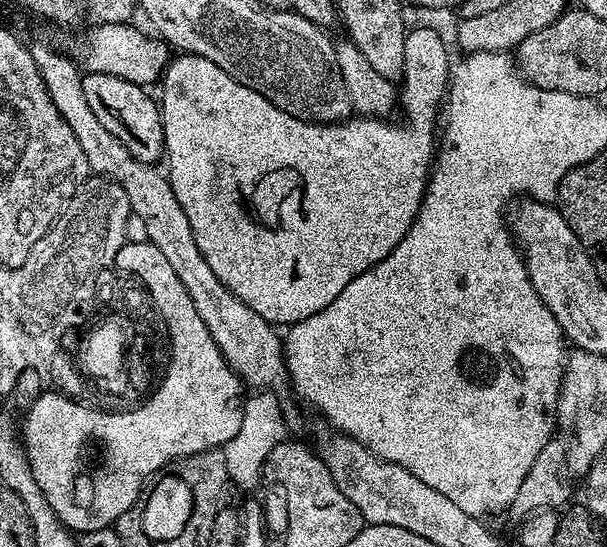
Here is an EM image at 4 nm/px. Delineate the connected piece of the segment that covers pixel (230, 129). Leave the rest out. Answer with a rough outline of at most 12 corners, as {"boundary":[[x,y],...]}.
{"boundary":[[406,38],[406,122],[305,122],[212,60],[160,79],[170,187],[278,328],[422,207],[452,58]]}

